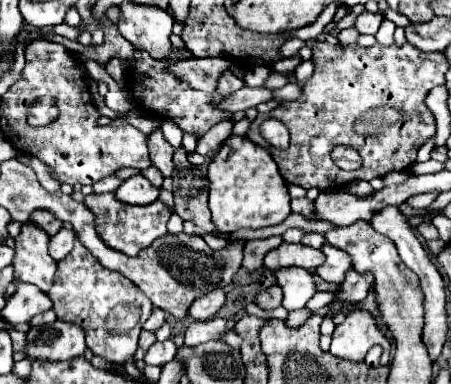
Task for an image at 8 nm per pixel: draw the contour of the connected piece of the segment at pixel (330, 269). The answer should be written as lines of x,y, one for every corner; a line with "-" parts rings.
326,242
320,250
324,252
326,260
324,260
322,266
318,266
316,272
318,272
324,280
328,280
328,282
336,282
336,284
342,282
346,270
352,266
350,254
346,254
344,250
340,250
340,248
336,248
336,246
330,246
328,242

